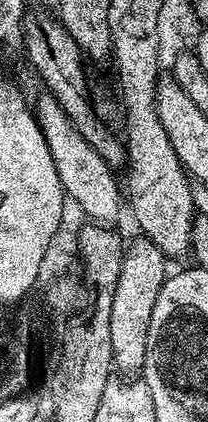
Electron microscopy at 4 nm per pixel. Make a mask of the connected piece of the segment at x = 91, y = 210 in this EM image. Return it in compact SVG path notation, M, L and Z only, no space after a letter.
M46 89L39 91L31 99L33 115L37 118L39 129L43 129L47 149L51 149L51 161L55 161L55 173L59 173L59 181L66 196L78 202L86 220L102 225L116 224L116 219L121 215L121 207L123 211L123 187L117 184L113 176L116 175L114 168L109 167L107 161L83 139L52 92Z

